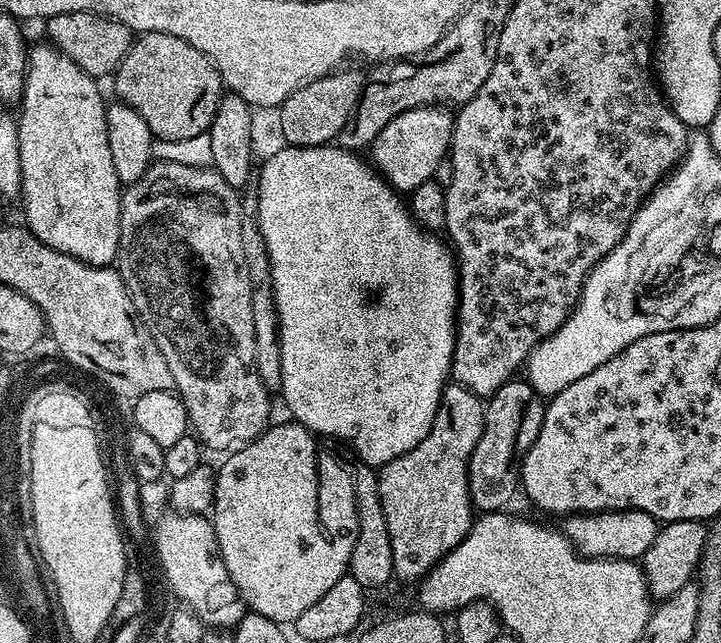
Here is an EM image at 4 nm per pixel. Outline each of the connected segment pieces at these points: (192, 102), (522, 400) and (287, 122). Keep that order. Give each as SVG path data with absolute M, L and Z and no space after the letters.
M146 32L137 35L126 50L120 65L116 67L114 81L116 92L123 103L129 104L150 126L156 140L181 140L182 138L198 138L198 134L208 131L214 122L214 114L218 110L218 102L222 95L222 81L218 70L208 57L202 55L190 42L182 42L174 34Z
M524 378L509 380L487 401L482 438L478 438L478 446L474 446L468 459L468 493L477 513L507 509L516 492L518 496L520 461L530 450L534 438L538 438L538 430L542 430L545 407L540 393Z
M347 68L308 81L298 90L294 90L284 103L279 105L280 132L284 135L285 145L293 148L309 148L319 144L332 144L339 137L342 126L346 126L346 122L356 111L356 103L360 101L366 83L366 76Z

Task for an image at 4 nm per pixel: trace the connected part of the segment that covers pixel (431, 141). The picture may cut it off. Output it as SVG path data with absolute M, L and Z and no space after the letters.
M444 106L406 110L398 114L398 118L386 122L386 126L382 126L382 134L374 138L370 146L371 163L397 193L410 194L422 186L422 182L433 179L438 170L438 162L449 155L453 123L453 113Z

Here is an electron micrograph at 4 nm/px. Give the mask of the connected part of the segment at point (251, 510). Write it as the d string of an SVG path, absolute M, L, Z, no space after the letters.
M287 422L288 424L273 423L268 426L256 440L252 440L242 449L238 449L227 457L224 465L218 468L216 473L215 496L212 500L210 509L210 519L212 529L216 532L216 541L218 542L219 557L223 560L234 586L240 592L245 605L251 611L262 614L281 626L291 625L298 618L298 614L309 608L309 606L318 602L338 578L342 578L348 571L350 554L354 550L354 542L358 538L358 510L356 509L356 499L354 498L354 482L352 481L352 472L344 469L334 457L328 452L320 452L321 441L312 433L312 431L303 424Z

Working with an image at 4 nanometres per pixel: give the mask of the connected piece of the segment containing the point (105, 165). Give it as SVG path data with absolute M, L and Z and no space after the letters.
M43 42L31 49L28 54L28 73L24 79L24 90L18 101L18 146L20 147L20 161L22 162L22 182L20 183L20 196L24 200L24 216L26 226L46 246L58 250L62 254L70 254L90 266L103 268L111 265L116 259L118 250L118 234L120 233L120 194L122 185L118 178L118 170L114 170L114 158L110 158L110 138L106 134L106 99L100 93L97 77L86 74L82 66L70 62L51 43Z

